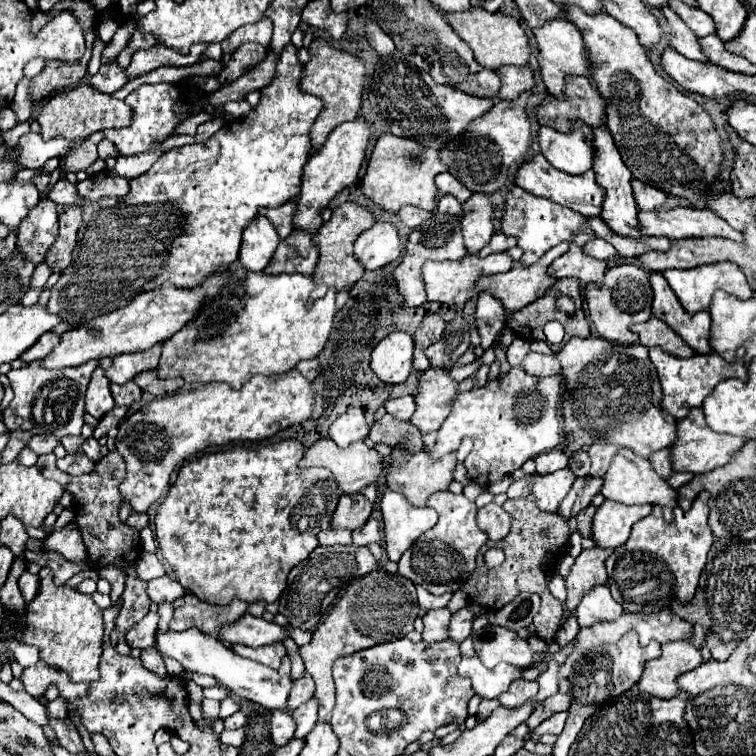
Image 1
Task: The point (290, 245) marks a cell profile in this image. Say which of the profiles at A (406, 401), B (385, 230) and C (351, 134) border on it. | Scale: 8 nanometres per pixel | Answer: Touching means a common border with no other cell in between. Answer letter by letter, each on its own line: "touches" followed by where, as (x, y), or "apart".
A: apart
B: apart
C: touches (304, 230)

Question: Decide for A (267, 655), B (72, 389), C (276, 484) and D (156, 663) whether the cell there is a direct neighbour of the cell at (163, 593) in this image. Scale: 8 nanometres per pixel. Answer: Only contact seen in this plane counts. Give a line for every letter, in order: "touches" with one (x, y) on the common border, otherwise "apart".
A: apart
B: apart
C: touches (180, 584)
D: apart

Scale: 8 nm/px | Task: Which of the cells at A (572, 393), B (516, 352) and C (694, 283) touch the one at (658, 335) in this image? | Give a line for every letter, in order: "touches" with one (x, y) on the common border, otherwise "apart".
A: touches (644, 345)
B: apart
C: apart

